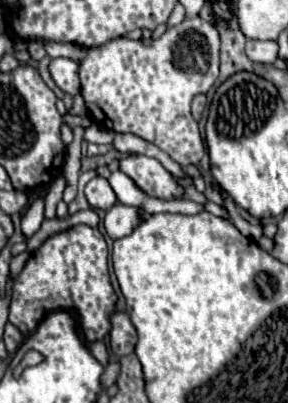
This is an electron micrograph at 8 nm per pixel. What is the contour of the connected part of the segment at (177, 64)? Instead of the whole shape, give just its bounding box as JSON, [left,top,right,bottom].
[79,17,219,167]

